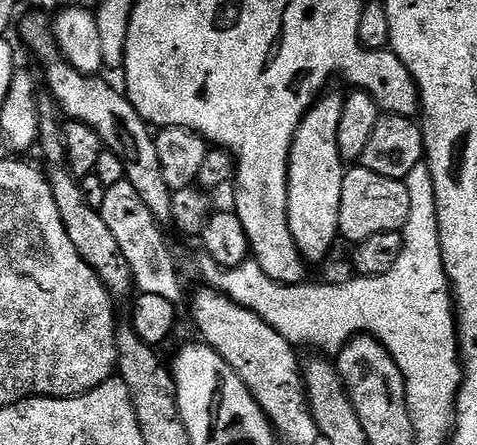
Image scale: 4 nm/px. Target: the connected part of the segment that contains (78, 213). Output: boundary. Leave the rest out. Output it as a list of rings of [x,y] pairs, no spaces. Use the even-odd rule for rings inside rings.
[[[45,100],[40,103],[39,107],[42,116],[39,151],[41,150],[42,156],[51,165],[57,166],[53,171],[48,171],[47,177],[53,193],[53,203],[55,208],[59,208],[59,220],[63,220],[63,228],[67,228],[67,236],[71,239],[71,244],[75,244],[75,252],[79,252],[79,256],[83,256],[85,263],[97,273],[99,280],[107,287],[110,295],[117,300],[125,297],[128,299],[135,290],[131,268],[127,264],[119,244],[115,244],[115,236],[111,233],[111,228],[107,228],[101,211],[91,208],[91,204],[87,204],[87,196],[83,196],[83,188],[66,165],[67,155],[62,123],[60,121],[57,123],[55,119],[49,118],[55,114],[54,103]]]

